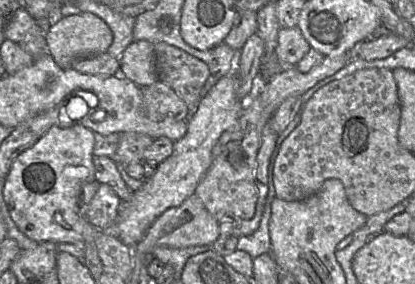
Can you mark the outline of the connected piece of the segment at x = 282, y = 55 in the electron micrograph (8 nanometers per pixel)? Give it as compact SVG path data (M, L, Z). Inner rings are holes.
M297 26L279 29L275 54L283 65L295 66L310 48Z

